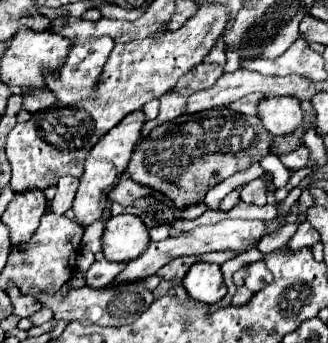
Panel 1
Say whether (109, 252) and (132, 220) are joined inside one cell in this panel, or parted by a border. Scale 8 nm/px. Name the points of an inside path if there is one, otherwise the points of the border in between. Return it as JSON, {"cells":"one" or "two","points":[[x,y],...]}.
{"cells":"one","points":[[127,239]]}

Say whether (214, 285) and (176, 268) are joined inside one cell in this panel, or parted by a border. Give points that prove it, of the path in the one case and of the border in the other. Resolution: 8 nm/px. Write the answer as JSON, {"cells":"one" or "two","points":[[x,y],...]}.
{"cells":"two","points":[[182,281],[184,279],[184,276],[186,275],[186,272],[190,269],[190,266],[192,264],[197,263]]}

